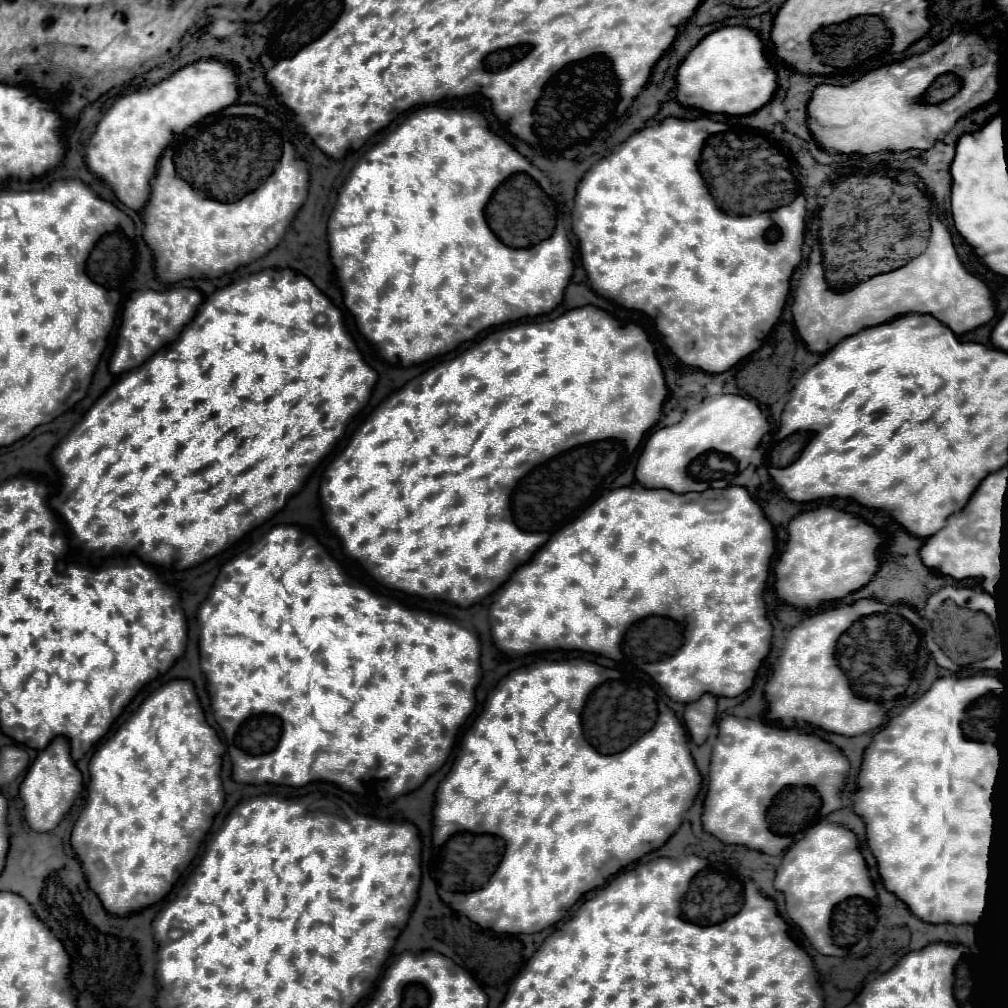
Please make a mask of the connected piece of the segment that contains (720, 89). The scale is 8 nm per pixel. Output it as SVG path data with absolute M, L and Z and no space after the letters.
M723 26L707 34L677 70L677 100L705 112L751 114L763 108L777 88L777 74L765 58L759 34L745 26Z

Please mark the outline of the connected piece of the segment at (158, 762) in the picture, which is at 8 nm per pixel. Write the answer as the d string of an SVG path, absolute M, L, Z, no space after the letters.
M171 680L165 686L155 690L139 706L139 710L134 712L127 722L117 730L117 734L113 738L109 738L103 746L97 748L97 752L94 753L91 764L89 764L89 774L91 774L89 800L87 800L85 810L81 812L81 816L77 818L77 822L73 826L71 844L73 844L77 856L83 862L85 876L89 880L91 890L99 896L99 900L103 902L107 912L123 916L123 914L133 912L133 896L137 896L137 910L141 910L141 908L147 908L147 906L163 900L171 892L171 888L177 882L179 874L183 872L183 868L189 866L189 862L195 856L195 850L199 848L201 840L209 832L215 814L223 806L223 786L221 786L221 758L223 758L223 752L225 752L225 746L219 740L217 730L207 724L205 712L201 708L201 702L195 694L195 686L193 686L191 680Z

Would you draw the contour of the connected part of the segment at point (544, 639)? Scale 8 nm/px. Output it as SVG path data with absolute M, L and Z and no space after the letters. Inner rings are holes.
M631 484L625 488L617 488L595 500L575 522L561 528L551 540L535 552L535 556L517 568L509 582L501 588L499 596L491 604L491 632L497 648L505 656L523 656L539 650L583 650L609 656L613 660L639 660L639 668L647 672L675 702L695 702L705 692L715 696L735 698L747 692L757 676L757 670L765 656L771 652L771 636L773 624L767 618L767 606L763 600L763 592L769 580L769 566L775 554L775 528L765 518L763 508L749 496L743 486L729 486L725 490L709 490L709 492L687 492L675 494L669 490L643 488L639 484Z

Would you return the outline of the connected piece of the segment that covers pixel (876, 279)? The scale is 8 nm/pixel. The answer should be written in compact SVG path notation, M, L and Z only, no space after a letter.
M935 216L929 248L913 258L909 264L871 276L861 284L847 288L845 292L833 292L825 280L825 270L819 262L811 262L799 280L795 290L793 318L799 336L805 340L811 352L825 352L839 344L843 338L857 334L863 328L883 324L909 312L931 312L939 320L939 296L941 296L941 322L955 334L965 334L981 324L987 324L995 316L995 300L989 286L973 276L959 260L949 228Z

